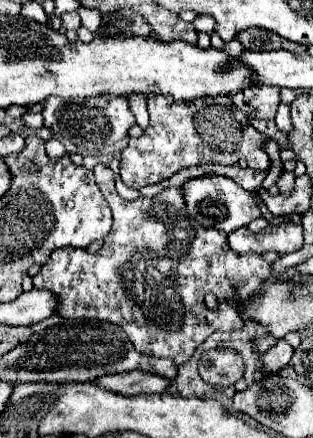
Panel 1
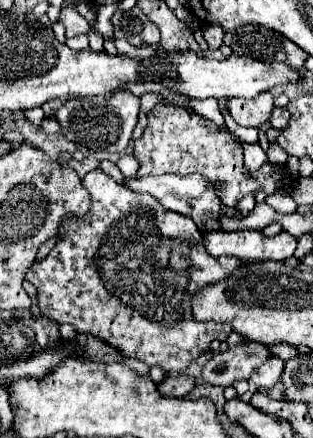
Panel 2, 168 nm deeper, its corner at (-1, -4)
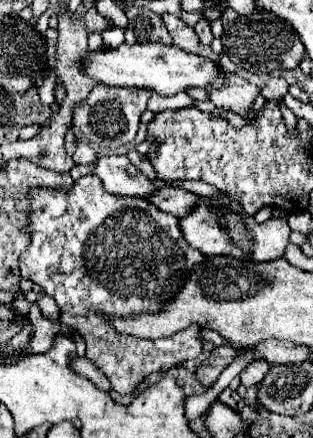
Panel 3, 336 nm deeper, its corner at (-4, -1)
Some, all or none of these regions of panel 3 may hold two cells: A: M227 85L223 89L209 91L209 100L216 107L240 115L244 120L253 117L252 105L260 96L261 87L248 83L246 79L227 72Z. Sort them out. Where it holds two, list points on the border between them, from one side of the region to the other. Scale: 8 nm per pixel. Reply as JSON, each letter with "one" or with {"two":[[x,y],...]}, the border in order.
{"A":"one"}

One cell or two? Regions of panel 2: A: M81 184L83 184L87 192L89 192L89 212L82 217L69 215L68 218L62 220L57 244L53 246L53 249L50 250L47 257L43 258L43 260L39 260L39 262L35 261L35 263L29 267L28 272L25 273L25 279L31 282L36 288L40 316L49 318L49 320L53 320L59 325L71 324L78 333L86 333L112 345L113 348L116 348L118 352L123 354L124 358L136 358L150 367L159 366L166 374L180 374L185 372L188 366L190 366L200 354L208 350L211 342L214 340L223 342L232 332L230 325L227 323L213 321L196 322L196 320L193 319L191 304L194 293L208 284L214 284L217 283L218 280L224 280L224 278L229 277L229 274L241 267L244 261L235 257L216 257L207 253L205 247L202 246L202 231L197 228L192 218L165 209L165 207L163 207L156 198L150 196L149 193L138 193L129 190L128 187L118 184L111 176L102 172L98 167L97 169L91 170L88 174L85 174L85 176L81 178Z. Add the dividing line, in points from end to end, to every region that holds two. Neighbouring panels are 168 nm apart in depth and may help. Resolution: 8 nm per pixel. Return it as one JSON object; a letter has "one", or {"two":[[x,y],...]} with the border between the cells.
{"A":"one"}

